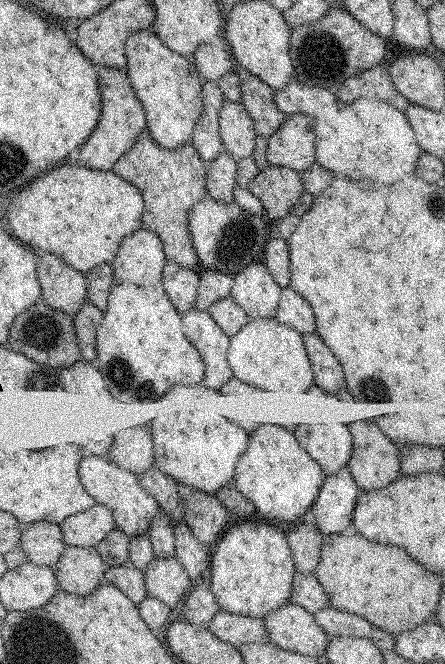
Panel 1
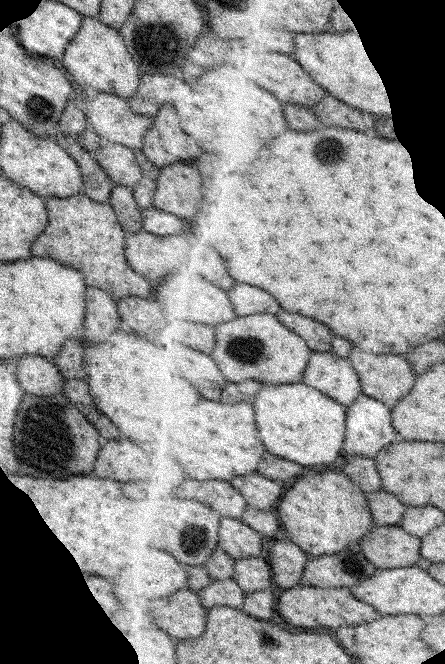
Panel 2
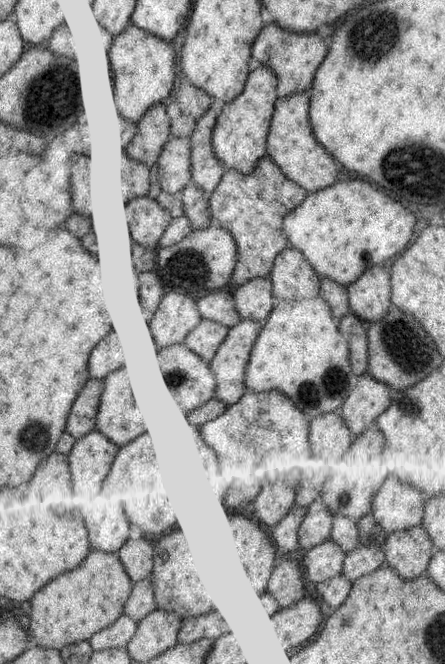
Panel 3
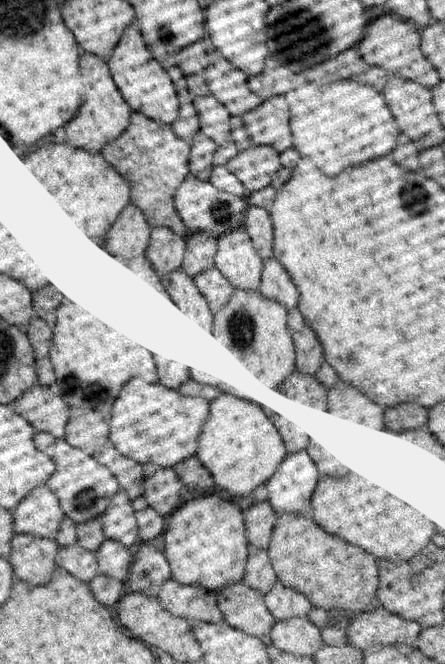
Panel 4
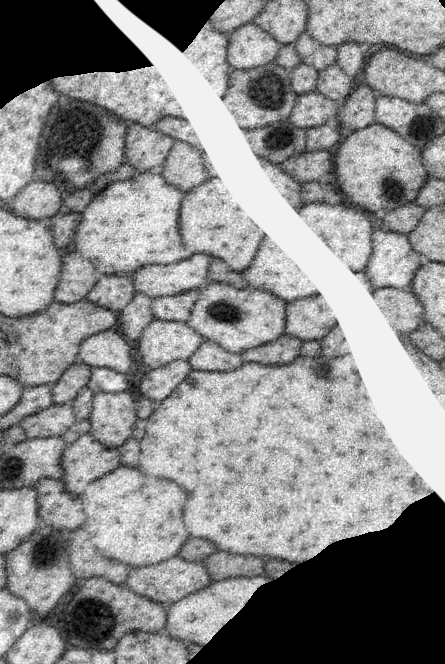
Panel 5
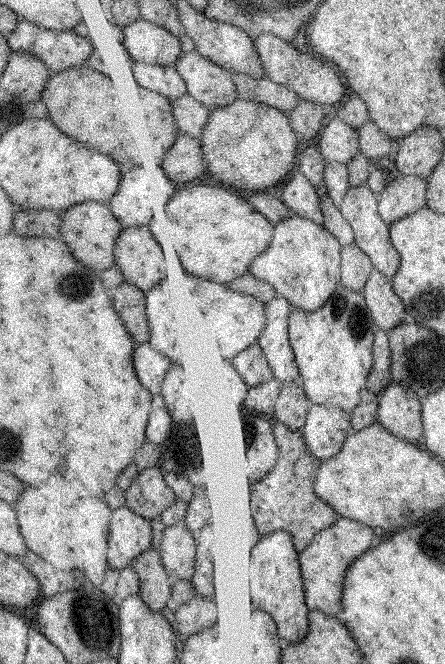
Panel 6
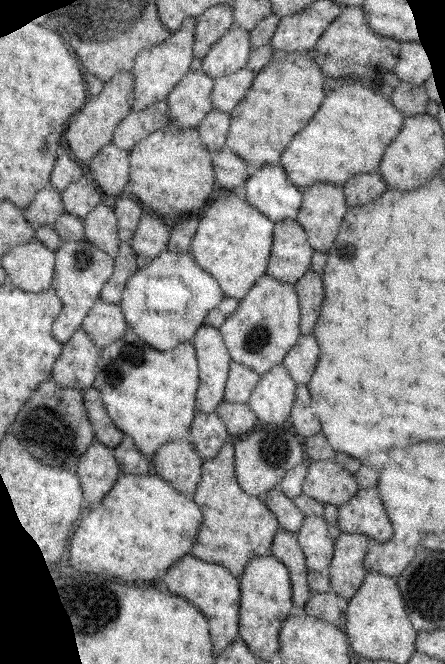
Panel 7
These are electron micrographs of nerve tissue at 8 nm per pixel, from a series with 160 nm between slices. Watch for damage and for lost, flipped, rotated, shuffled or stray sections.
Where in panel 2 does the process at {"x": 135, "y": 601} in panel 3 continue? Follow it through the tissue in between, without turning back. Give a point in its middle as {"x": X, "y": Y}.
{"x": 387, "y": 509}

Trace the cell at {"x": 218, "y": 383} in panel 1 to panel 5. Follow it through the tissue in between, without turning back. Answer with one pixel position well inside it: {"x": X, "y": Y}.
{"x": 157, "y": 281}

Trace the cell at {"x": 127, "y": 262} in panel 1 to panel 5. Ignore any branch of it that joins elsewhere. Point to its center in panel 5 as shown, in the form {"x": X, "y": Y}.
{"x": 78, "y": 276}

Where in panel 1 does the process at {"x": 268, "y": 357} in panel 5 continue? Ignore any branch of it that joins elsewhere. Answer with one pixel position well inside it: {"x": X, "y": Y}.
{"x": 327, "y": 374}

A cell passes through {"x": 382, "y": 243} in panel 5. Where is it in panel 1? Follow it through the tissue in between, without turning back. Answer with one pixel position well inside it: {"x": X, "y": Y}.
{"x": 334, "y": 505}

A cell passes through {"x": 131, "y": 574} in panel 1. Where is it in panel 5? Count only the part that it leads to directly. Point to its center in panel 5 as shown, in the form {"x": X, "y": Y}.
{"x": 321, "y": 57}

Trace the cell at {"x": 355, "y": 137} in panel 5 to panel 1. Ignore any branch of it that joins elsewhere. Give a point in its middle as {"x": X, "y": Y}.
{"x": 252, "y": 572}

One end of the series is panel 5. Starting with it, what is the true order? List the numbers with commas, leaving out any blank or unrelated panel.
5, 2, 4, 7, 3, 6, 1

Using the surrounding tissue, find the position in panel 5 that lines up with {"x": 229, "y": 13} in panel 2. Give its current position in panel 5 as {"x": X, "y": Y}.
{"x": 102, "y": 604}

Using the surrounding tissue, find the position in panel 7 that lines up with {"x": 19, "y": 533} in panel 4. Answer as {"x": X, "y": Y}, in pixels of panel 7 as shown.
{"x": 3, "y": 262}

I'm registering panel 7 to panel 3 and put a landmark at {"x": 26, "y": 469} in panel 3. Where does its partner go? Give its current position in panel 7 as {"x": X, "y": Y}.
{"x": 351, "y": 220}

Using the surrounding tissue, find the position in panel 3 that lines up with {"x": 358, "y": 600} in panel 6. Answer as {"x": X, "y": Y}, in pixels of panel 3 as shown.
{"x": 321, "y": 113}

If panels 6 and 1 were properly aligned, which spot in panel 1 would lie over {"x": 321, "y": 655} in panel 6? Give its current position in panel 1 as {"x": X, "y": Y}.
{"x": 107, "y": 21}

